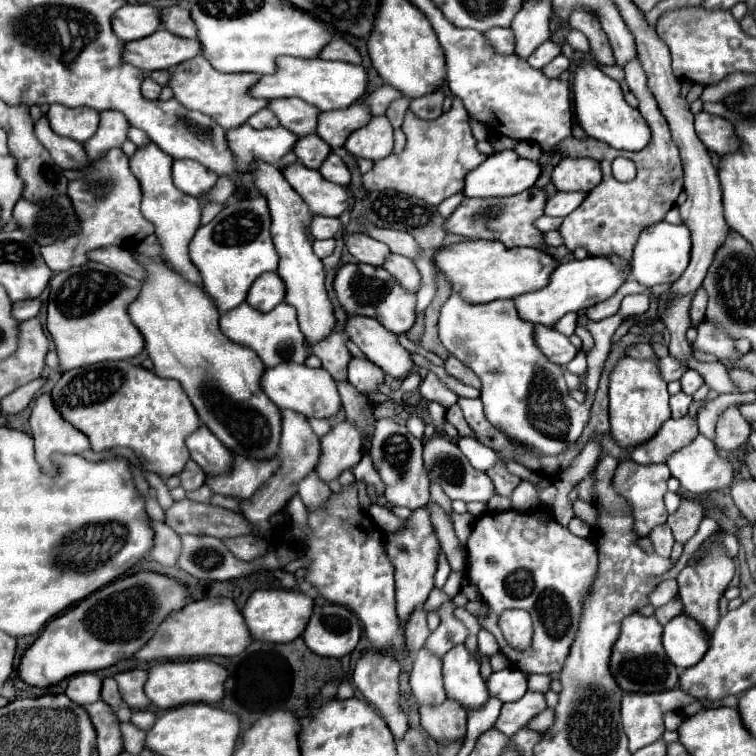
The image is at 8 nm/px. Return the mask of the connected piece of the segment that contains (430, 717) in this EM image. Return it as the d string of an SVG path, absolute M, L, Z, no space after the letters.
M456 700L420 706L420 724L434 740L460 740L466 734L466 710Z

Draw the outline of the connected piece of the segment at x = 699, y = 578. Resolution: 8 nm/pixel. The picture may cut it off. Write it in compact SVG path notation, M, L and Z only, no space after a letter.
M714 540L704 552L702 556L698 556L696 564L686 566L680 574L678 574L678 586L680 586L680 598L684 602L684 614L688 614L690 618L698 620L708 634L712 634L712 630L716 628L720 614L718 614L718 598L724 594L724 590L728 588L730 580L734 576L734 560L728 556L726 548L720 544L720 540Z

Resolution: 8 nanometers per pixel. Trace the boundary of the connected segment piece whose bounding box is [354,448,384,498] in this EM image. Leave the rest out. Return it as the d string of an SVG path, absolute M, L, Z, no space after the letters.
M366 448L366 452L364 452L362 460L354 466L354 476L356 476L356 480L358 480L358 482L374 484L374 486L376 486L376 498L384 492L384 484L380 482L380 476L378 476L378 472L374 470L374 466L372 466L372 462L370 462L368 448Z

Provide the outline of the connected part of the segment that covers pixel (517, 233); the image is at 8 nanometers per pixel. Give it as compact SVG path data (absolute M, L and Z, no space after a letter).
M530 188L508 198L464 198L446 220L446 230L472 240L500 240L506 246L544 248L542 232L534 226L534 220L544 214L544 206L546 194L540 188Z

